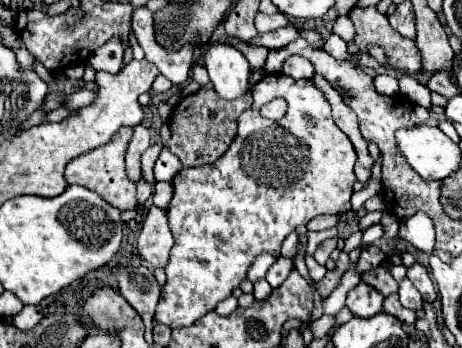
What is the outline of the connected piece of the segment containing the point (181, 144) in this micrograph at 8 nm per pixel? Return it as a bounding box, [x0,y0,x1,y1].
[166,69,264,167]

